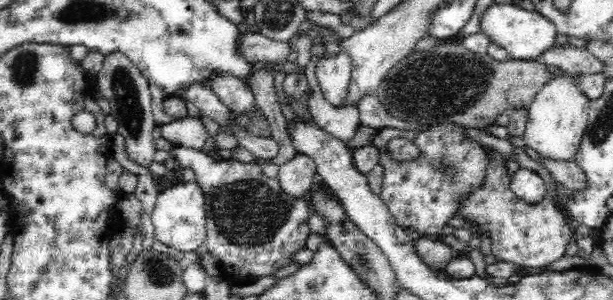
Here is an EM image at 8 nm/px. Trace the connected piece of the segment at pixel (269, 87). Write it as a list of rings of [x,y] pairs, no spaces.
[[[266,62],[264,67],[260,70],[252,70],[252,72],[249,74],[249,78],[245,79],[244,82],[246,82],[248,89],[252,91],[255,103],[257,104],[257,108],[259,108],[260,111],[262,111],[262,114],[266,116],[266,119],[268,119],[268,125],[271,130],[271,137],[278,143],[279,146],[278,154],[273,159],[265,162],[270,162],[277,164],[278,166],[282,166],[282,164],[287,164],[287,162],[290,162],[298,154],[298,152],[293,147],[291,136],[286,132],[285,118],[282,115],[280,105],[276,100],[274,90],[274,74],[276,70],[273,69],[275,64],[276,62]]]

